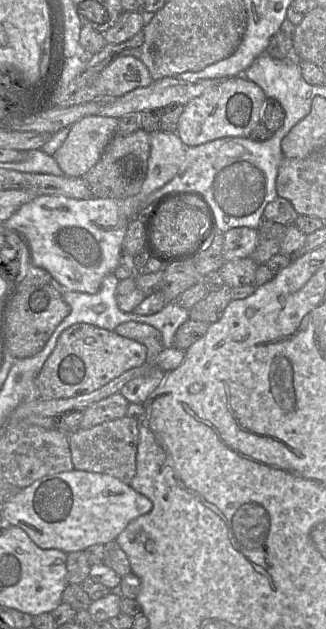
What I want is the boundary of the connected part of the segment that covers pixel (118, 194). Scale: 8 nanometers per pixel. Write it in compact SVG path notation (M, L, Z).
M139 128L129 135L116 133L98 162L81 178L93 197L125 199L134 196L139 193L145 180L149 154L150 138L144 129Z

